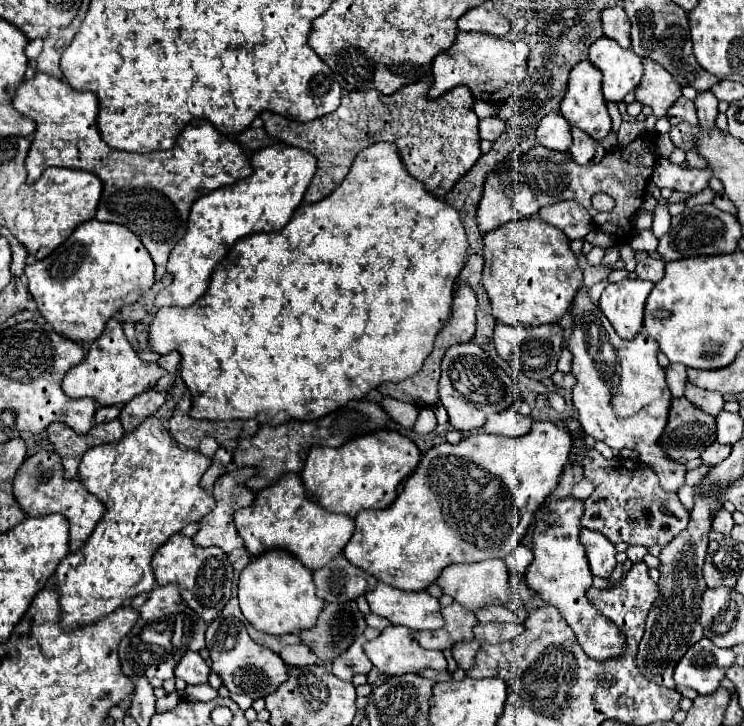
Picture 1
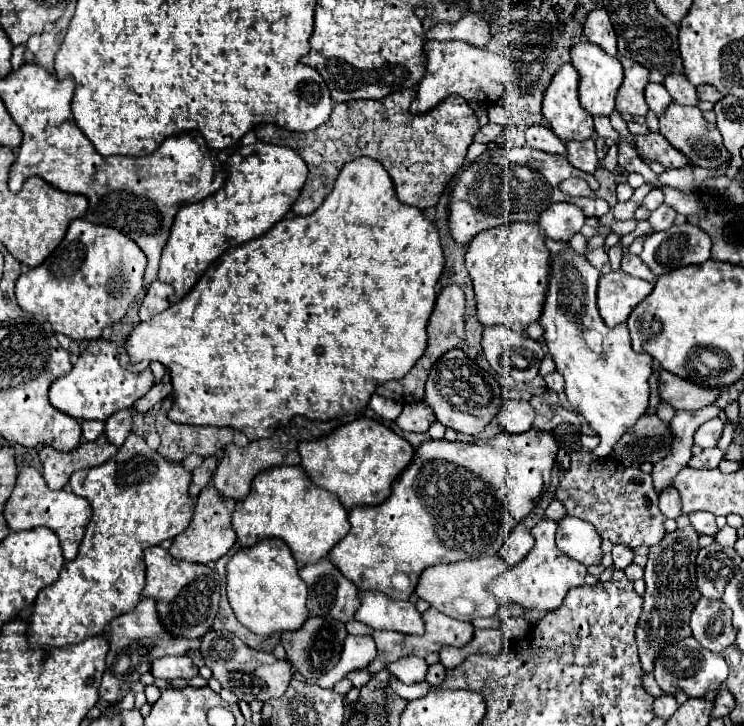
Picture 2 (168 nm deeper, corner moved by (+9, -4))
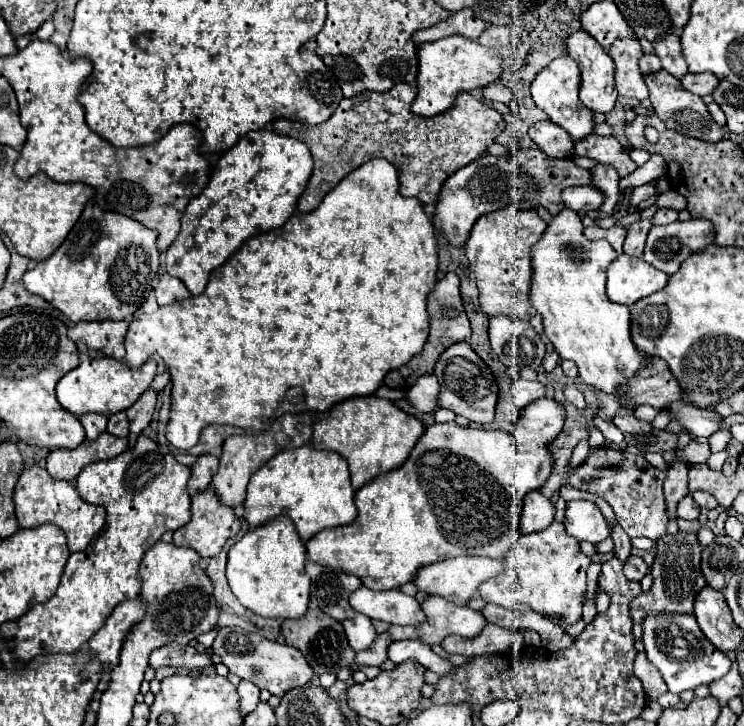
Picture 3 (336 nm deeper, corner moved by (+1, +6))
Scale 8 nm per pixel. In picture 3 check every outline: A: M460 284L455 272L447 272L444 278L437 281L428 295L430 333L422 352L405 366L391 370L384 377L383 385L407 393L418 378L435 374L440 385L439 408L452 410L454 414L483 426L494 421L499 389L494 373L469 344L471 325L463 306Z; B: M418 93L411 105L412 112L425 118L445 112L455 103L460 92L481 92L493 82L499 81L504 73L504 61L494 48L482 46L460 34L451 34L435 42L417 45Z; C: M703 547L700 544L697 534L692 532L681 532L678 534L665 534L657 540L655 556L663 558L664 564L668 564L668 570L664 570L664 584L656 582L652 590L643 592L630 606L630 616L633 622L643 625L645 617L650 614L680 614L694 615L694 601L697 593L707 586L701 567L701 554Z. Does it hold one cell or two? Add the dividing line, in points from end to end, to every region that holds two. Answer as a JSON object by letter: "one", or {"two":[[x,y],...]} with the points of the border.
{"A":{"two":[[468,341],[462,340],[452,343],[435,361],[433,373]]},"B":"one","C":"one"}

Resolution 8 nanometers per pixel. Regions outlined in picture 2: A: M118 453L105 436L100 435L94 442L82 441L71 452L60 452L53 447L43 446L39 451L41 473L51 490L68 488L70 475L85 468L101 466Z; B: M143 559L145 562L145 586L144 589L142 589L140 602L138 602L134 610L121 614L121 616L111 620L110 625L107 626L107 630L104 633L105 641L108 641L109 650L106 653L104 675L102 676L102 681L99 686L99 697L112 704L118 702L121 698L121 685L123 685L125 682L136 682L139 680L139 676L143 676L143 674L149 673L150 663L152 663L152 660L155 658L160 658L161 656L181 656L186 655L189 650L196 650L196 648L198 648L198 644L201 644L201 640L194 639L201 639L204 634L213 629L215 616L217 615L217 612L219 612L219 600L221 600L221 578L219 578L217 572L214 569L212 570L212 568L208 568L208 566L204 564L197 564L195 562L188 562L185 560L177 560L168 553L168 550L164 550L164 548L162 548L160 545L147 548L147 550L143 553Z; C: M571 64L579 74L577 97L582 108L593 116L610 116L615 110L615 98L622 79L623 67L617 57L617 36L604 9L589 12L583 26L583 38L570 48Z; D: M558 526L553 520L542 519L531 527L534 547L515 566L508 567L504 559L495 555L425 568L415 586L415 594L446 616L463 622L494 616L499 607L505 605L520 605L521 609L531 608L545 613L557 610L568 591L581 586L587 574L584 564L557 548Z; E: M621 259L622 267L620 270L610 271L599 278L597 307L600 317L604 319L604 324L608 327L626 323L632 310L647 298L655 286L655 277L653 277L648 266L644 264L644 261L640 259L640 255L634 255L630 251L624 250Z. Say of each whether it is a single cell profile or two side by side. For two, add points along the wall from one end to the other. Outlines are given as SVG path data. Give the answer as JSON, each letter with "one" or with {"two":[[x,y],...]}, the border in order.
{"A":"one","B":{"two":[[141,598],[150,597],[155,602],[156,616],[170,634],[176,638],[193,640]]},"C":{"two":[[583,37],[596,44],[609,55],[616,57]]},"D":{"two":[[509,567],[486,586],[486,590],[492,594],[499,606]]},"E":{"two":[[621,268],[625,273],[647,278],[653,282]]}}

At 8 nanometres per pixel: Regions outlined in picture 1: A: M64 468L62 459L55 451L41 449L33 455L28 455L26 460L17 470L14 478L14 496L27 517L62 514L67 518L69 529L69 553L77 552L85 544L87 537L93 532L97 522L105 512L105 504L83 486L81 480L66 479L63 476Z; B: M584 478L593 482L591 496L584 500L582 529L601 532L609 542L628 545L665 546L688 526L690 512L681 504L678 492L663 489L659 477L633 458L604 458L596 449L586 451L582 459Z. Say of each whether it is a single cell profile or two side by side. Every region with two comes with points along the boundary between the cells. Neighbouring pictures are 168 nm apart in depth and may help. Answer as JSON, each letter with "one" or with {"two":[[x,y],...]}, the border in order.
{"A":"one","B":"one"}

